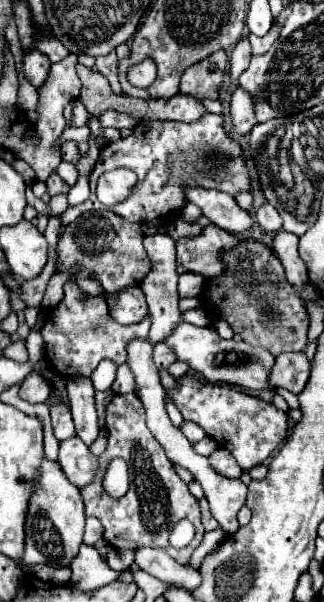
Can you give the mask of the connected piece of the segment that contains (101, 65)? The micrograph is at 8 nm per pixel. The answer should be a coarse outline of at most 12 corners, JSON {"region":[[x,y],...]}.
{"region":[[116,50],[96,58],[96,70],[108,78],[116,94],[122,92],[118,82]]}

